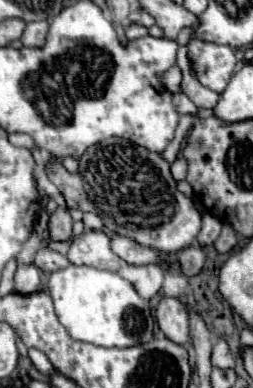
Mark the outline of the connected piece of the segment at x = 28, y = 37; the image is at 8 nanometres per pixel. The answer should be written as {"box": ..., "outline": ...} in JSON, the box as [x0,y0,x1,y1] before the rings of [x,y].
{"box":[22,21,48,47],"outline":[[[48,21],[28,23],[22,35],[22,43],[24,47],[42,47],[46,43],[46,35],[48,35]]]}

